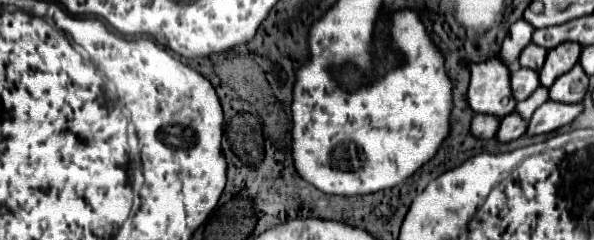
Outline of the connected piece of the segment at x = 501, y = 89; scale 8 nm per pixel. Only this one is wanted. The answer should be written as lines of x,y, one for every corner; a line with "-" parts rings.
498,55
472,65
470,73
468,103
474,113
494,113
504,117
514,111
516,99
510,89
510,69

